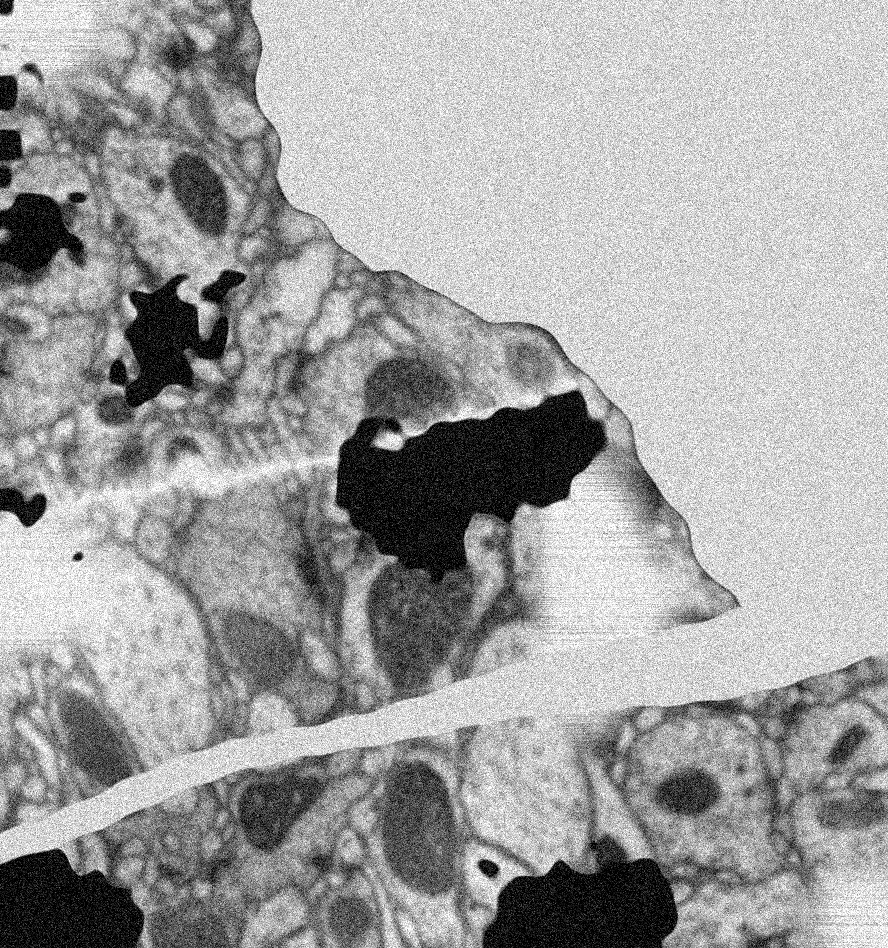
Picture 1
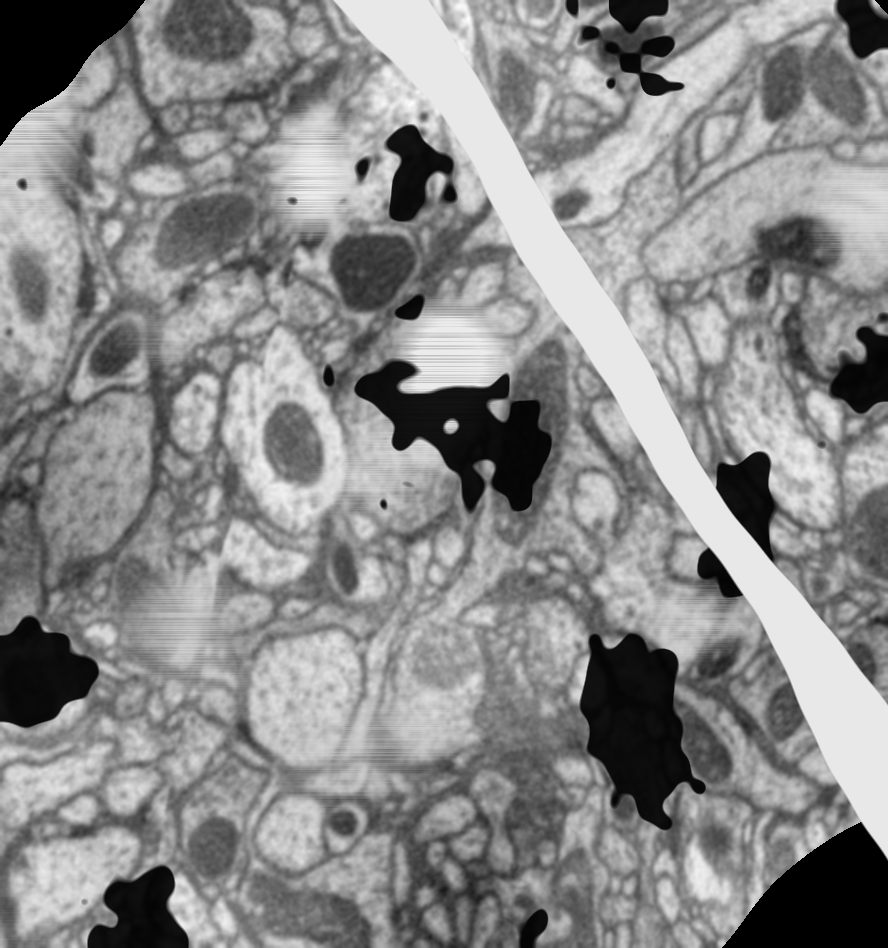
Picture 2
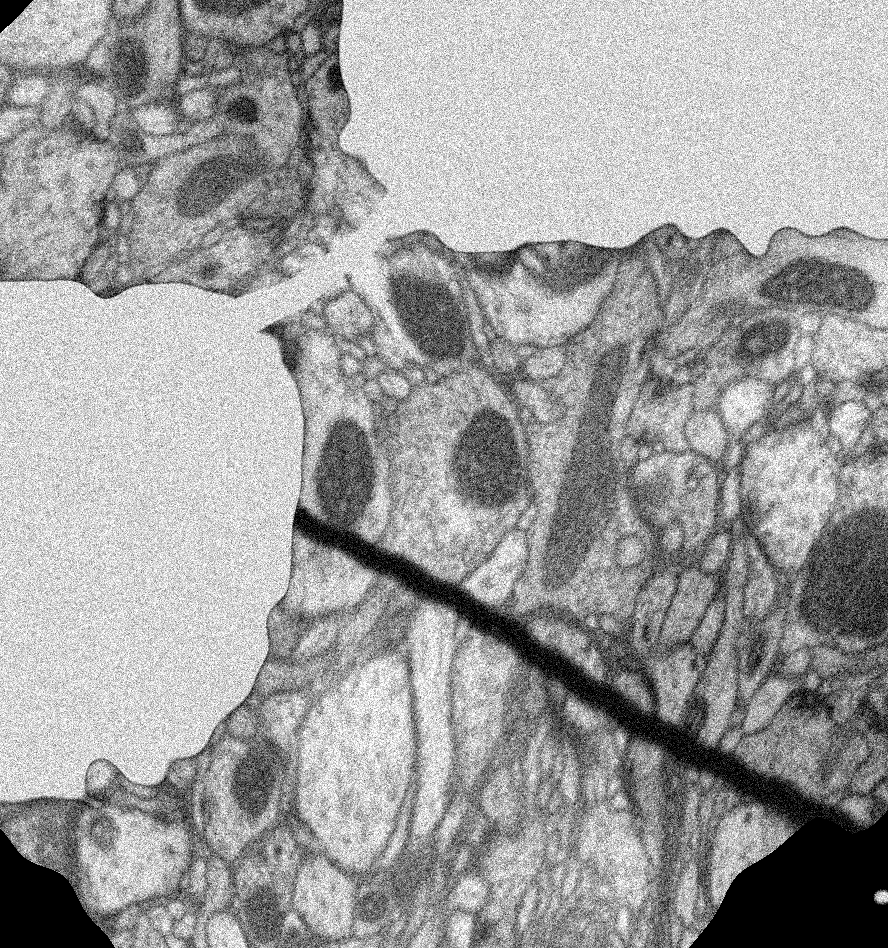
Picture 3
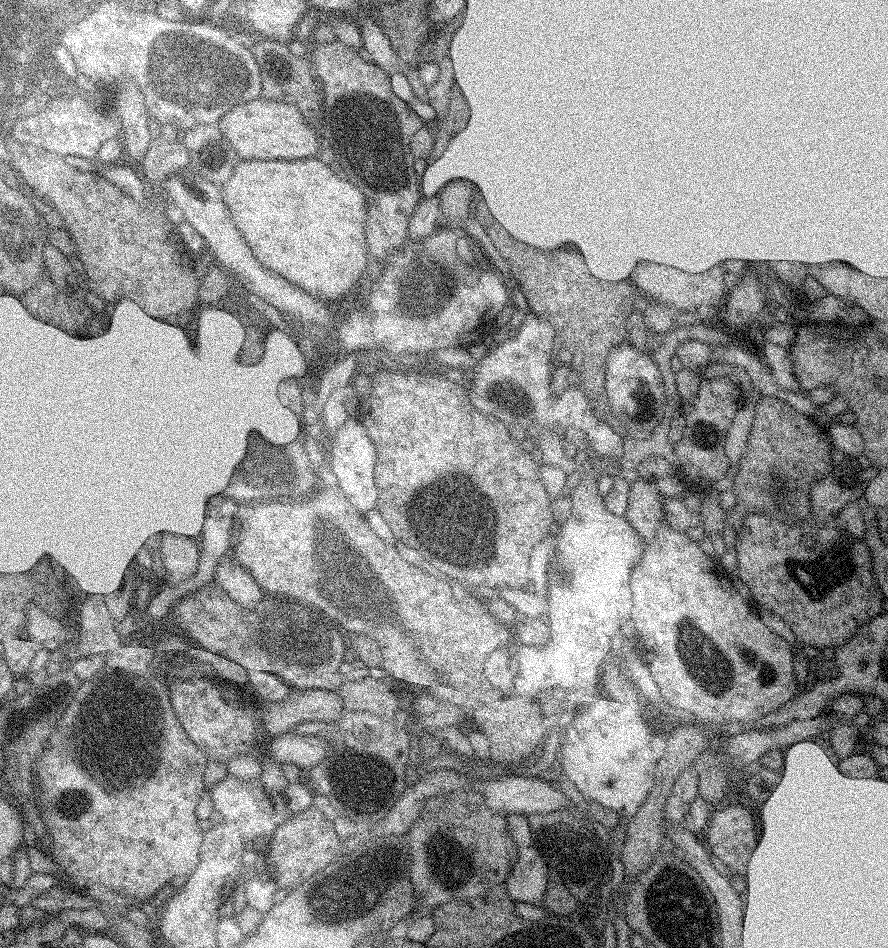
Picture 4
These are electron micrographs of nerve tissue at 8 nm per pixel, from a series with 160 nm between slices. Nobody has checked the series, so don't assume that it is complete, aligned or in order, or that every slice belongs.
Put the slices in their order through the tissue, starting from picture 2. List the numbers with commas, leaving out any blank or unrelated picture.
2, 3, 4, 1

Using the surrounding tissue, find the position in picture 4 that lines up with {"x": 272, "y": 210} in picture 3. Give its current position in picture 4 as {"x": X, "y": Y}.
{"x": 711, "y": 519}

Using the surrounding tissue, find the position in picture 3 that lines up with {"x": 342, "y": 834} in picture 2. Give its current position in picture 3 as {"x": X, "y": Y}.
{"x": 377, "y": 920}

